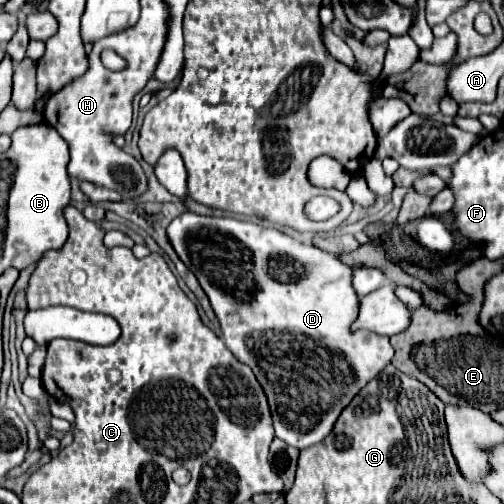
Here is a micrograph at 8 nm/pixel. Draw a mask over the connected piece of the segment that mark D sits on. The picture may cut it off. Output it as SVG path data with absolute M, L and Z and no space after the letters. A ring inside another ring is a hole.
M186 210L184 214L180 214L178 218L174 218L170 222L166 234L168 234L168 240L170 240L172 248L180 256L180 260L188 266L190 272L194 272L194 276L198 278L202 290L206 292L206 296L208 296L208 300L210 300L210 304L214 308L214 314L216 314L216 318L218 318L218 322L222 326L222 336L224 336L224 342L226 342L228 350L238 360L242 360L244 364L248 364L252 368L254 376L258 378L260 386L264 388L264 394L266 394L268 406L270 406L270 414L272 414L272 422L274 422L274 430L276 430L276 438L284 440L286 444L294 446L298 450L322 442L332 432L334 422L336 422L338 414L342 412L342 408L346 408L346 404L350 404L350 400L356 396L356 392L360 392L360 388L364 384L368 384L368 380L372 380L372 376L376 376L380 370L384 370L384 366L390 364L390 360L392 360L392 346L390 346L386 336L378 336L374 332L364 332L364 330L354 332L350 328L352 320L356 318L356 304L358 304L358 296L350 286L352 268L342 264L334 254L326 254L326 252L322 252L322 250L318 250L314 246L302 244L302 242L282 234L276 228L264 228L264 226L258 226L258 224L252 224L252 222L240 222L236 218L208 218L208 216L200 216L196 212ZM222 276L232 276L230 280L234 280L234 282L224 288ZM238 288L250 288L250 300L238 300Z

